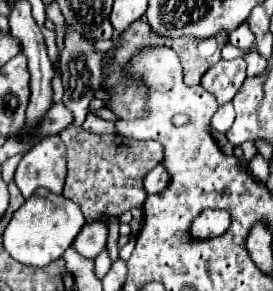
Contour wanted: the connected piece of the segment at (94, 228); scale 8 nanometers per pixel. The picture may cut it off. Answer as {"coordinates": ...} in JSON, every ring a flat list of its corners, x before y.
{"coordinates":[[102,221,86,223,82,231,78,233,78,239,74,239,74,247,80,255,86,255,89,259,95,259,104,247,106,247,106,237,108,237,108,227]]}

